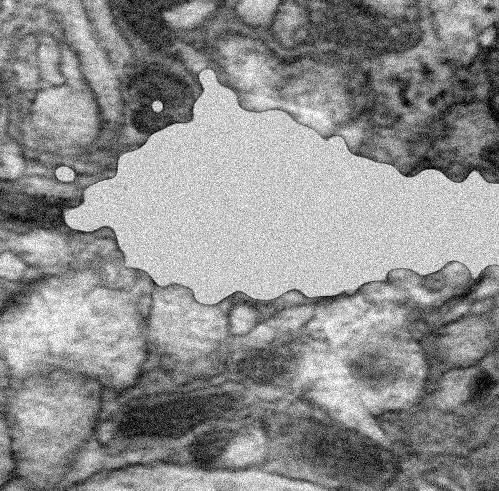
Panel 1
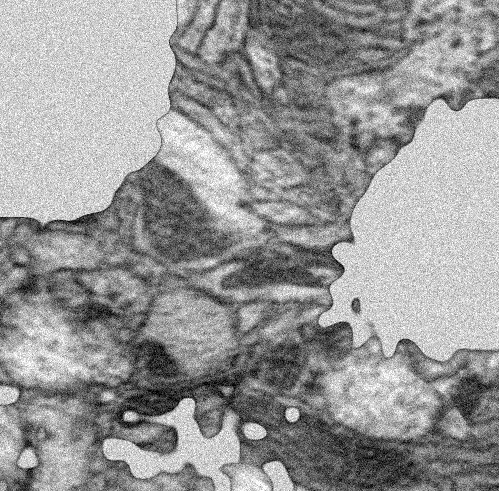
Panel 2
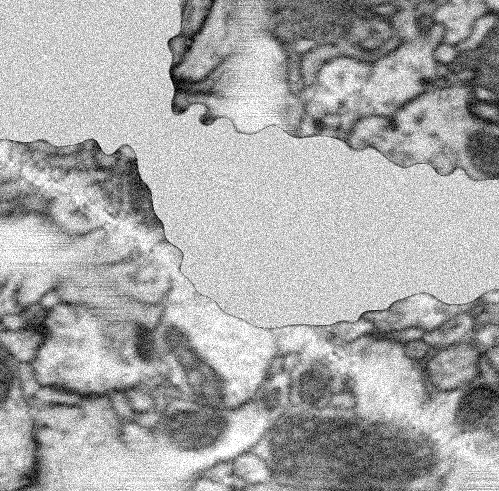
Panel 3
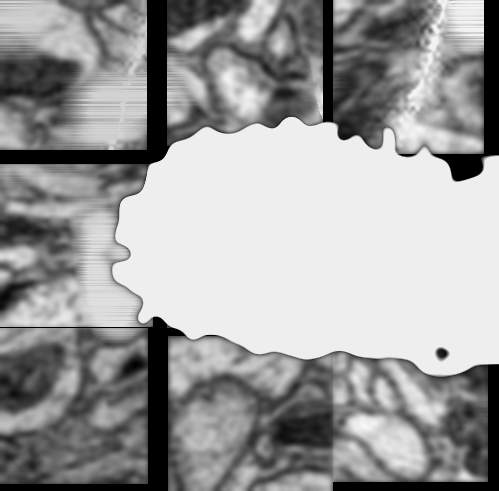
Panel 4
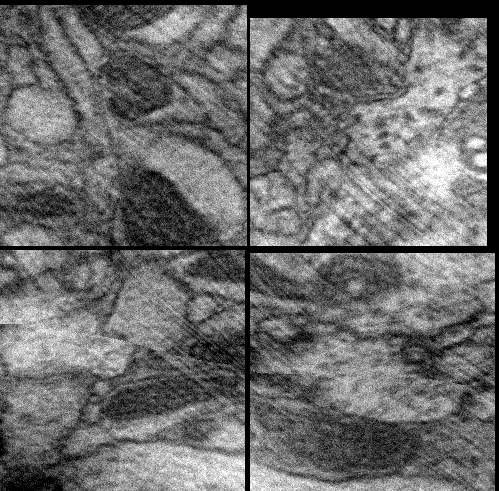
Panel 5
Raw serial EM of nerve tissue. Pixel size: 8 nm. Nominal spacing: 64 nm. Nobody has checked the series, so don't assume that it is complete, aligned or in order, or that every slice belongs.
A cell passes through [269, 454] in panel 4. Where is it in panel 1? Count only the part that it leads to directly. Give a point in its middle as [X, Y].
[106, 432]

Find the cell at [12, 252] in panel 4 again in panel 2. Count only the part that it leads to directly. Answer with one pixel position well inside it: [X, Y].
[52, 253]

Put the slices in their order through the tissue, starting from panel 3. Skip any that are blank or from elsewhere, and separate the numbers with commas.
3, 2, 5, 1, 4

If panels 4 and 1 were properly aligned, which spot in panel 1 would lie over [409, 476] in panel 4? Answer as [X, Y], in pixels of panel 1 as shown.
[84, 140]

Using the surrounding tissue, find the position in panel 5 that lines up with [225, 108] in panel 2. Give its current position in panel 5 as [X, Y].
[237, 128]

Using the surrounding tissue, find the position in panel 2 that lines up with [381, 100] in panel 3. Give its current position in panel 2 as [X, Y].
[398, 119]

